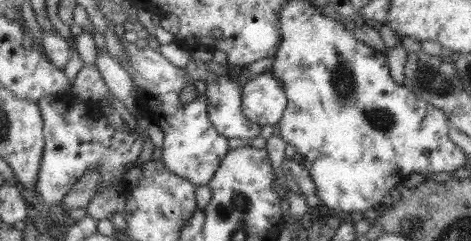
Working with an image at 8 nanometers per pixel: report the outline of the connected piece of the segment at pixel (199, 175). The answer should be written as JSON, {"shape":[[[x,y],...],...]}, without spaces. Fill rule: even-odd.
{"shape":[[[121,34],[120,39],[126,50],[126,59],[118,62],[130,72],[130,78],[134,80],[139,105],[152,121],[164,128],[160,160],[166,164],[168,170],[188,179],[195,186],[206,185],[220,167],[220,161],[228,153],[230,146],[229,139],[220,135],[208,119],[205,82],[191,78],[186,69],[172,64],[158,49],[138,48],[135,43],[126,42]],[[186,85],[192,85],[196,90],[196,99],[192,99],[190,103],[182,103],[180,100],[180,93]]]}

